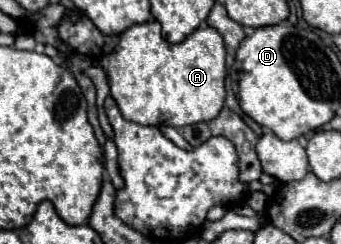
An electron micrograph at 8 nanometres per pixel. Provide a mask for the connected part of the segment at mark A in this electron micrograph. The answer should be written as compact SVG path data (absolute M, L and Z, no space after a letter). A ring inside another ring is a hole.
M148 21L140 25L128 27L122 35L114 51L108 55L108 69L106 69L110 95L118 103L118 109L124 119L140 123L140 125L172 125L172 127L186 127L202 121L214 119L226 99L226 49L222 35L212 27L198 27L190 37L182 43L172 45L160 35L160 23Z

